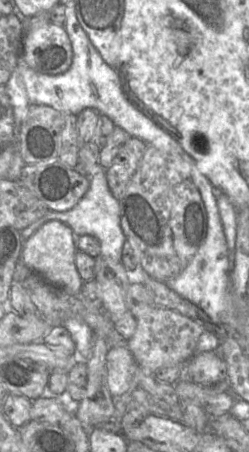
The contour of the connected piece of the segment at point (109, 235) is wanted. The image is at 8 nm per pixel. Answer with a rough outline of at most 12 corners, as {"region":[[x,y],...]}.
{"region":[[105,168],[73,208],[50,210],[21,230],[24,244],[45,223],[91,235],[120,262],[126,236]]}

